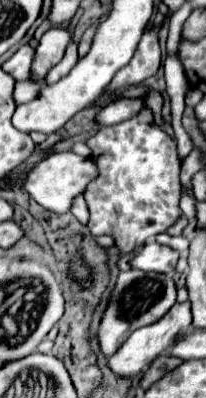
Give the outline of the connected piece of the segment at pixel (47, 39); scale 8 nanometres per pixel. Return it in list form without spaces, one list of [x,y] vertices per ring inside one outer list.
[[[61,26],[49,28],[43,34],[35,52],[35,60],[33,60],[33,70],[31,70],[33,80],[45,78],[45,74],[63,58],[69,42],[71,42],[71,32]]]

